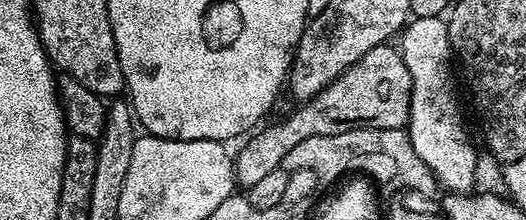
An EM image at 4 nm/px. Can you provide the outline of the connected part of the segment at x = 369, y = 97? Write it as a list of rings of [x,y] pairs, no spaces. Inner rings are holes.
[[[385,42],[376,49],[368,49],[368,53],[360,57],[360,61],[356,61],[347,71],[340,73],[340,77],[333,79],[319,95],[313,95],[311,99],[298,105],[298,108],[287,119],[282,119],[279,123],[272,124],[271,127],[263,126],[261,130],[254,133],[259,133],[259,135],[251,134],[249,136],[251,139],[239,149],[238,153],[236,151],[236,158],[233,160],[235,180],[241,186],[243,183],[243,188],[246,189],[256,185],[256,181],[262,180],[268,173],[279,170],[287,153],[296,145],[300,145],[304,137],[335,135],[353,126],[368,129],[405,128],[410,121],[410,94],[414,88],[414,82],[408,73],[408,65],[404,65],[401,50],[397,46],[390,46],[394,45]]]

